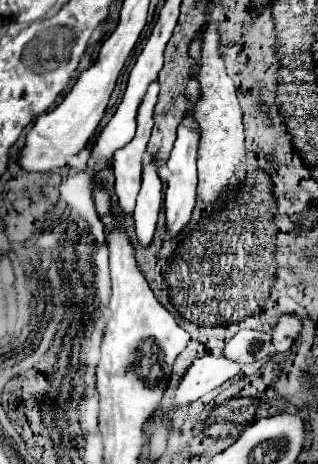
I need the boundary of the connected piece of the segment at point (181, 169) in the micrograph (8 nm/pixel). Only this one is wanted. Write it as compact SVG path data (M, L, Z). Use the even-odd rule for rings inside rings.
M186 115L182 119L182 123L178 125L178 139L174 143L174 149L170 153L168 159L168 181L166 181L166 221L168 221L168 233L174 237L188 221L196 203L196 185L198 185L198 177L196 177L196 151L198 151L198 143L200 143L200 131L198 131L198 123L194 123L194 117Z

